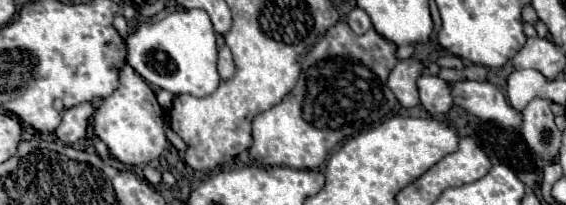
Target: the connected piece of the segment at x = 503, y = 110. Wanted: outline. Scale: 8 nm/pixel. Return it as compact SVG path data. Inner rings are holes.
M459 81L451 83L455 105L473 113L483 121L493 121L501 127L519 127L521 113L513 109L503 93L491 83L479 81Z

